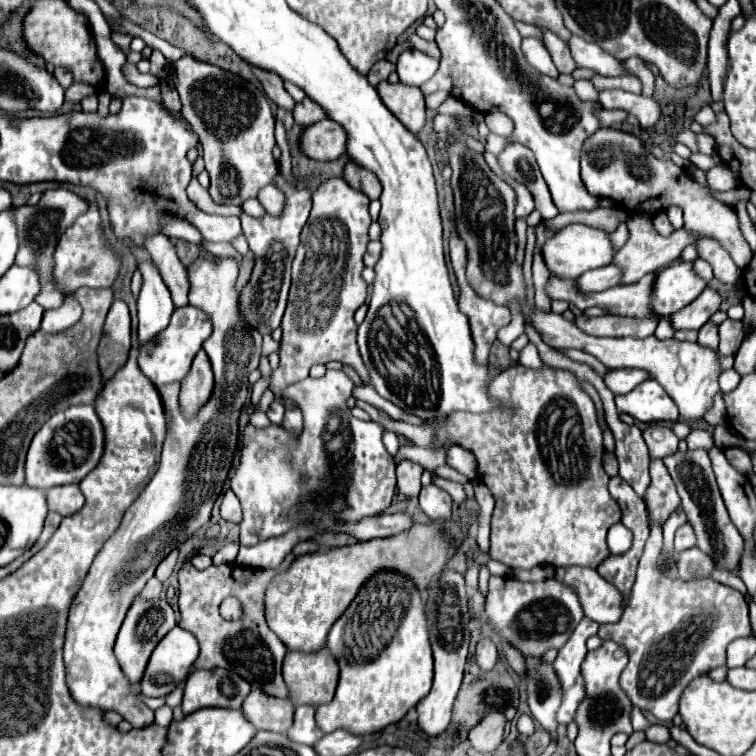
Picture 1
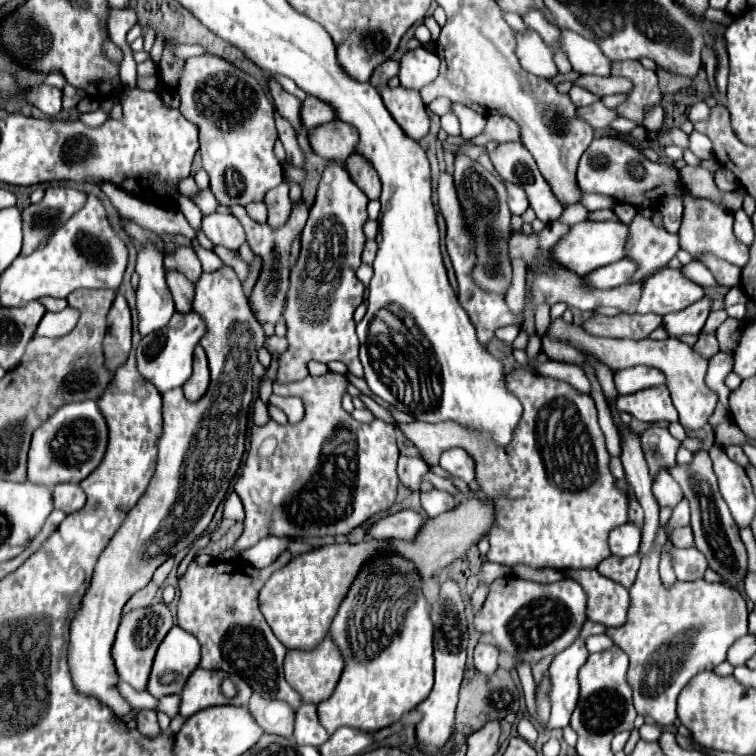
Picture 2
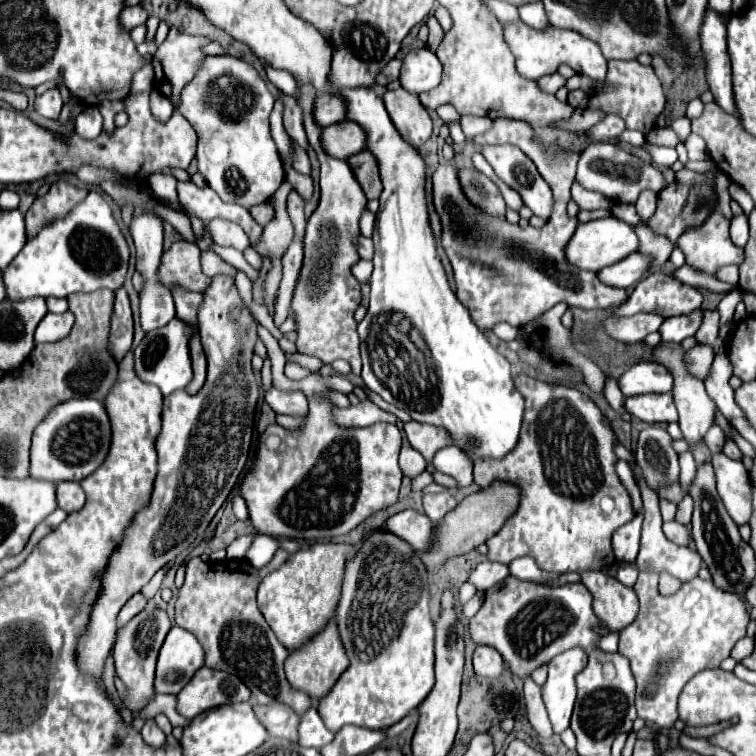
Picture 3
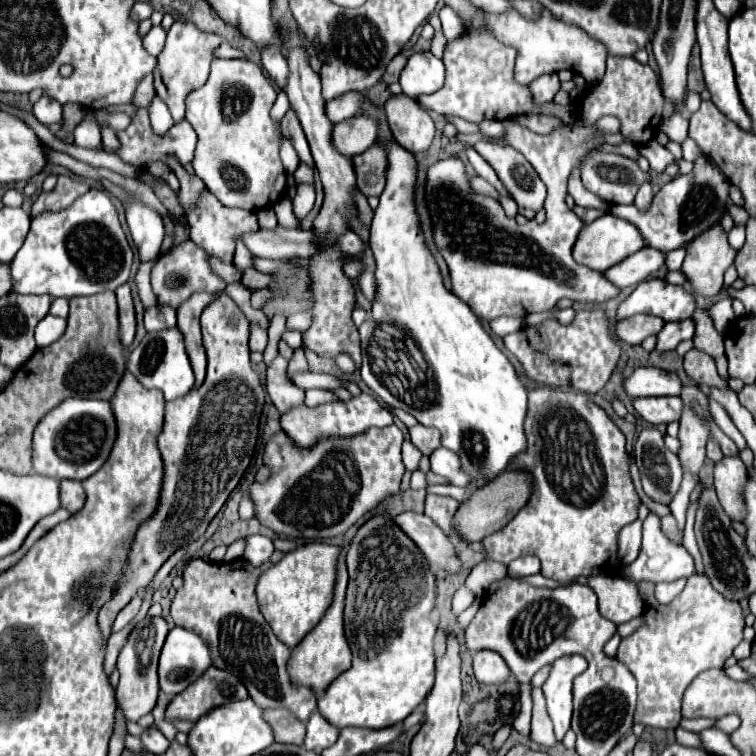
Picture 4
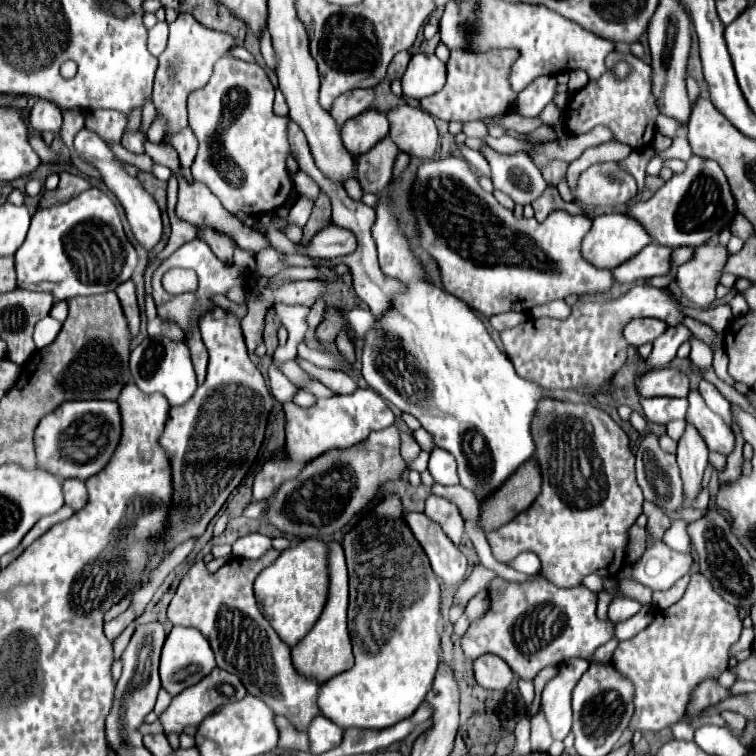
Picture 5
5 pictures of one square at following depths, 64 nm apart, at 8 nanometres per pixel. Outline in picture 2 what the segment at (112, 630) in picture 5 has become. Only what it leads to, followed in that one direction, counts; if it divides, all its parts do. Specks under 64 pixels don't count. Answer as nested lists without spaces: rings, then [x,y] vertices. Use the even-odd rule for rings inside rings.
[[[150,582],[146,588],[142,588],[140,592],[136,592],[136,594],[126,602],[126,606],[124,606],[124,614],[122,614],[122,616],[126,616],[128,612],[132,612],[134,608],[150,606],[150,604],[152,604],[152,600],[154,600],[154,596],[156,596],[156,592],[158,592],[158,586]]]

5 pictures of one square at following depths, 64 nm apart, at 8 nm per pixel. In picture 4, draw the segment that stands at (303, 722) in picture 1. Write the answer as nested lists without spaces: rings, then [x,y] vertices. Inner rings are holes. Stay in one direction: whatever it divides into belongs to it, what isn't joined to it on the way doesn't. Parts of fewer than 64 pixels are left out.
[[[314,712],[310,716],[310,720],[306,722],[306,740],[304,740],[304,748],[312,750],[312,752],[322,752],[324,748],[332,746],[340,736],[340,730],[332,724],[328,724],[328,720],[324,720],[320,716],[320,712]]]

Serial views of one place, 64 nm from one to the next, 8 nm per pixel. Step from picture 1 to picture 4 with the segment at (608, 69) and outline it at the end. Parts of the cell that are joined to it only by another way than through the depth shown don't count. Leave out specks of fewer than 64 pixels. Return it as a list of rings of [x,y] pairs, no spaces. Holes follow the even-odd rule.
[[[542,8],[538,18],[528,18],[520,14],[518,10],[508,10],[502,14],[494,14],[488,10],[480,10],[480,12],[482,12],[482,22],[488,28],[488,32],[498,42],[518,50],[514,80],[520,86],[528,86],[538,76],[560,72],[560,70],[578,72],[590,84],[596,84],[602,80],[604,70],[606,70],[606,56],[608,56],[606,46],[600,40],[590,38],[582,28],[574,24],[564,24],[550,10]]]

